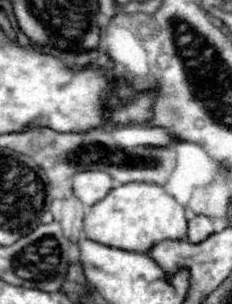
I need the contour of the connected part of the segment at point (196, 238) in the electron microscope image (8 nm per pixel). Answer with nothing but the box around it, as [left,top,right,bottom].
[187,216,215,244]

